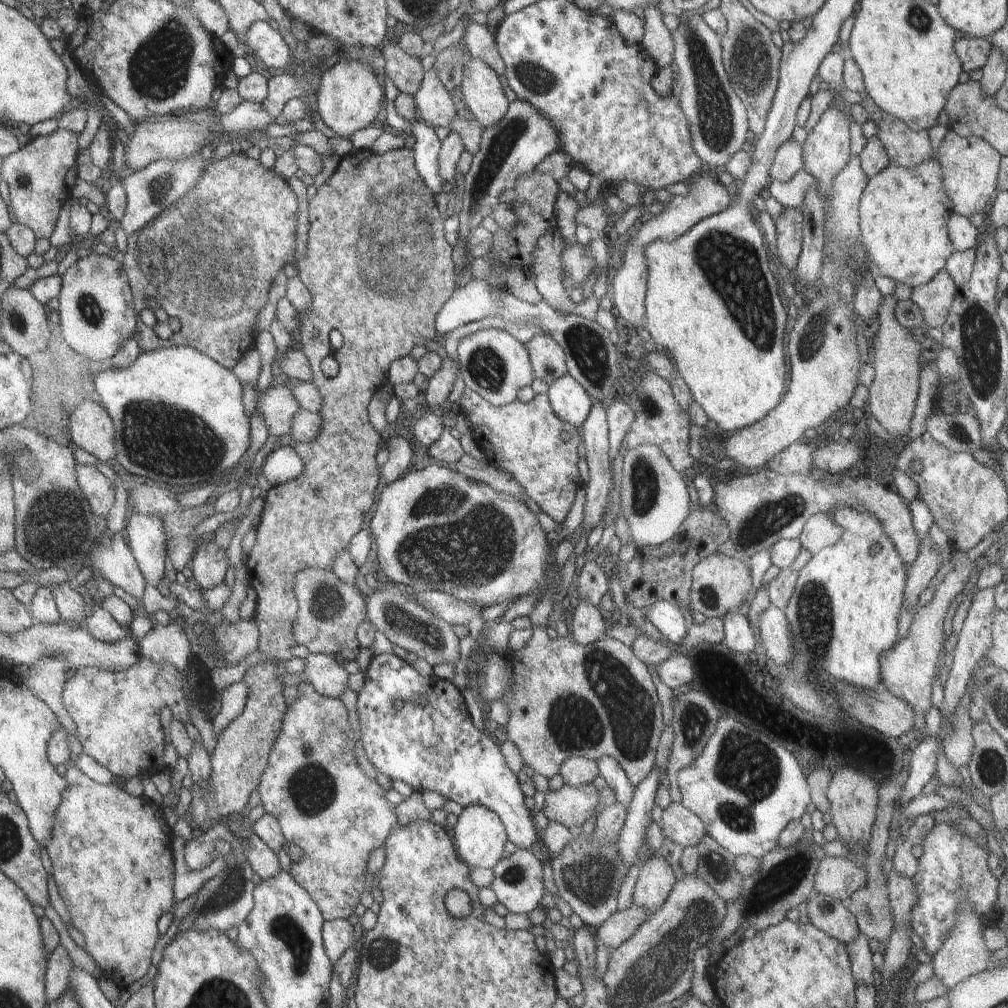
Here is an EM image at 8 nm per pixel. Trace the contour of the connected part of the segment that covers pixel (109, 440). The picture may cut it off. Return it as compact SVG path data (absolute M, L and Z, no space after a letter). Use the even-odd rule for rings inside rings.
M83 400L65 420L70 424L68 439L72 447L80 447L102 462L109 463L116 456L115 428L101 403Z

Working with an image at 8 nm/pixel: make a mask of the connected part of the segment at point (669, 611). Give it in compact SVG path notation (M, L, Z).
M662 600L654 601L646 610L646 618L658 628L664 639L675 647L682 642L688 626L679 607Z

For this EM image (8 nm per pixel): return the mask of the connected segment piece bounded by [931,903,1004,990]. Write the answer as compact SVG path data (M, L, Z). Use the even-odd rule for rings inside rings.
M963 903L959 907L959 915L957 916L954 930L931 960L935 976L942 981L942 984L948 990L952 990L957 984L960 984L960 982L970 978L972 975L986 969L1004 966L1002 961L992 958L991 955L994 952L986 949L982 936L983 930L984 926L979 922L979 918L973 911L973 908L967 903Z

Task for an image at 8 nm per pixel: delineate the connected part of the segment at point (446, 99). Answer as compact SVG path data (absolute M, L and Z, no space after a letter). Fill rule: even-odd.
M430 69L423 74L418 92L414 96L419 120L432 126L450 126L457 116L454 103L446 88L438 78L436 69Z

